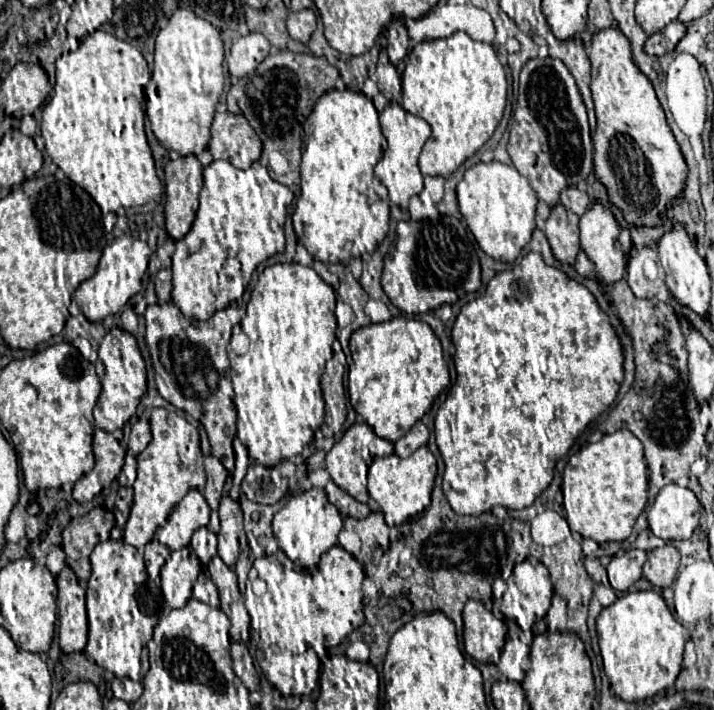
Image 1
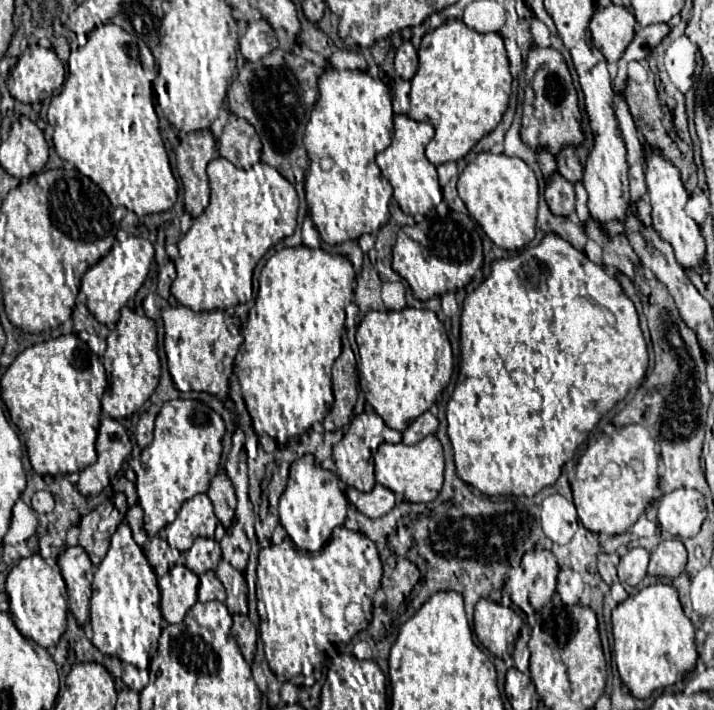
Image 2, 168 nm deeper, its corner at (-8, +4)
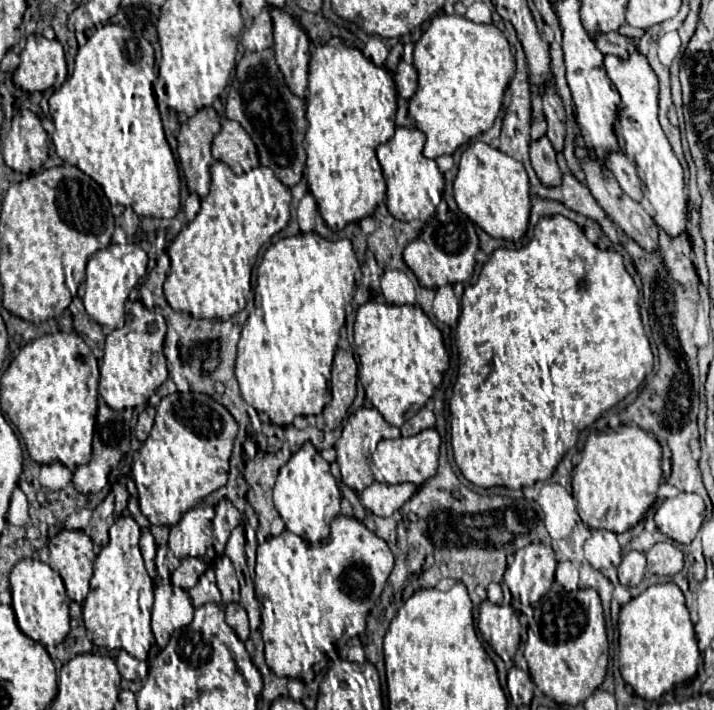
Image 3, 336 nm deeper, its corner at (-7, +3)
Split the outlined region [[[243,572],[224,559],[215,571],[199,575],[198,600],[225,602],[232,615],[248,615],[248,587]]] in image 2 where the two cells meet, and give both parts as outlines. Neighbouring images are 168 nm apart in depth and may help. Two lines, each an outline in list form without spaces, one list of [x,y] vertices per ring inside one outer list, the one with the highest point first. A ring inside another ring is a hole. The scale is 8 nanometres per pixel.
[[[224,559],[218,562],[215,574],[224,585],[227,596],[226,608],[232,615],[248,615],[248,587],[243,572],[232,567],[229,561]]]
[[[205,571],[204,574],[199,575],[198,600],[202,603],[214,600],[225,602],[226,596],[225,587],[218,579],[215,571]]]

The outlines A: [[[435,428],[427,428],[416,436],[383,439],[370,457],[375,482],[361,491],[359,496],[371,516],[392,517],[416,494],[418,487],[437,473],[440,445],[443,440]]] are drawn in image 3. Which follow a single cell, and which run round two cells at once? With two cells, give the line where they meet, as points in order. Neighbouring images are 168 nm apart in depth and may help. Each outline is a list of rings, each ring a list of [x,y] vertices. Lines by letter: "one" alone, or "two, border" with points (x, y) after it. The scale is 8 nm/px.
A: two, border (375, 481), (386, 483), (411, 482), (418, 486)

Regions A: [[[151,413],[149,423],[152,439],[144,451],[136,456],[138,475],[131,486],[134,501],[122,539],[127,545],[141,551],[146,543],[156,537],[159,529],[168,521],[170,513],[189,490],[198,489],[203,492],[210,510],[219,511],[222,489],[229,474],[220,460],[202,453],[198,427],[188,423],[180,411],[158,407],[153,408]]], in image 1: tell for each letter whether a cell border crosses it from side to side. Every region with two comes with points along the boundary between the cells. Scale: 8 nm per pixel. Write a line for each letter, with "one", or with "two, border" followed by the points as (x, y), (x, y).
A: two, border (205, 456), (203, 458), (205, 473), (203, 491)

